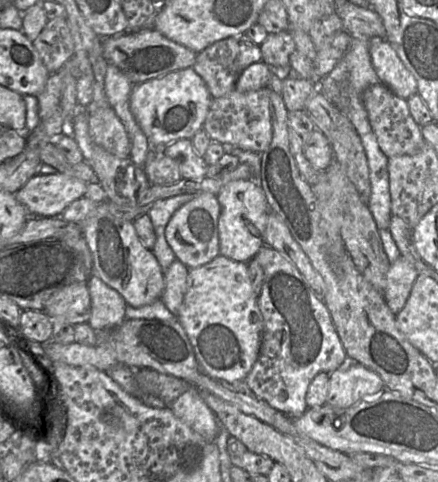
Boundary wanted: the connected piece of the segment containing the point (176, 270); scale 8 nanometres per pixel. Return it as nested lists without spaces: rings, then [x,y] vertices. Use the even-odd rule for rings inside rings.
[[[176,258],[163,272],[165,288],[161,300],[175,316],[178,315],[186,293],[188,271],[189,268]]]

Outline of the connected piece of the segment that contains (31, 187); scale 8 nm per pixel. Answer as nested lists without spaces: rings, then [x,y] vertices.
[[[63,172],[35,174],[16,193],[30,216],[57,217],[74,200],[84,196],[88,183]]]

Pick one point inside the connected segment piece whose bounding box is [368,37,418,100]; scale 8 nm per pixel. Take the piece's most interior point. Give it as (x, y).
(391, 71)

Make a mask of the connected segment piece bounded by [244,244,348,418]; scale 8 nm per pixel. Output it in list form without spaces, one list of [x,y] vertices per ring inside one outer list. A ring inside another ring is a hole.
[[[263,244],[256,255],[264,277],[257,302],[263,318],[258,357],[244,379],[247,386],[260,399],[290,418],[301,416],[307,409],[306,393],[312,379],[320,372],[331,373],[348,363],[347,354],[338,336],[330,313],[295,265],[274,248]]]

